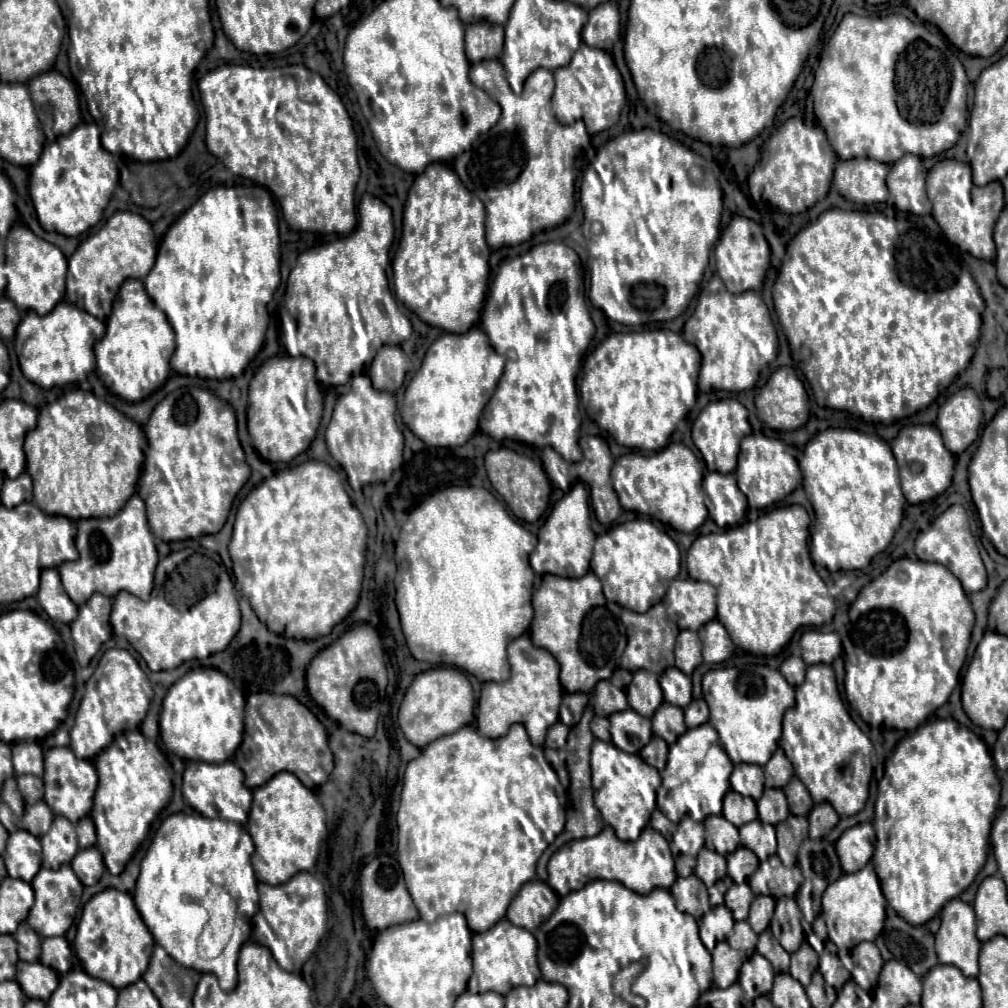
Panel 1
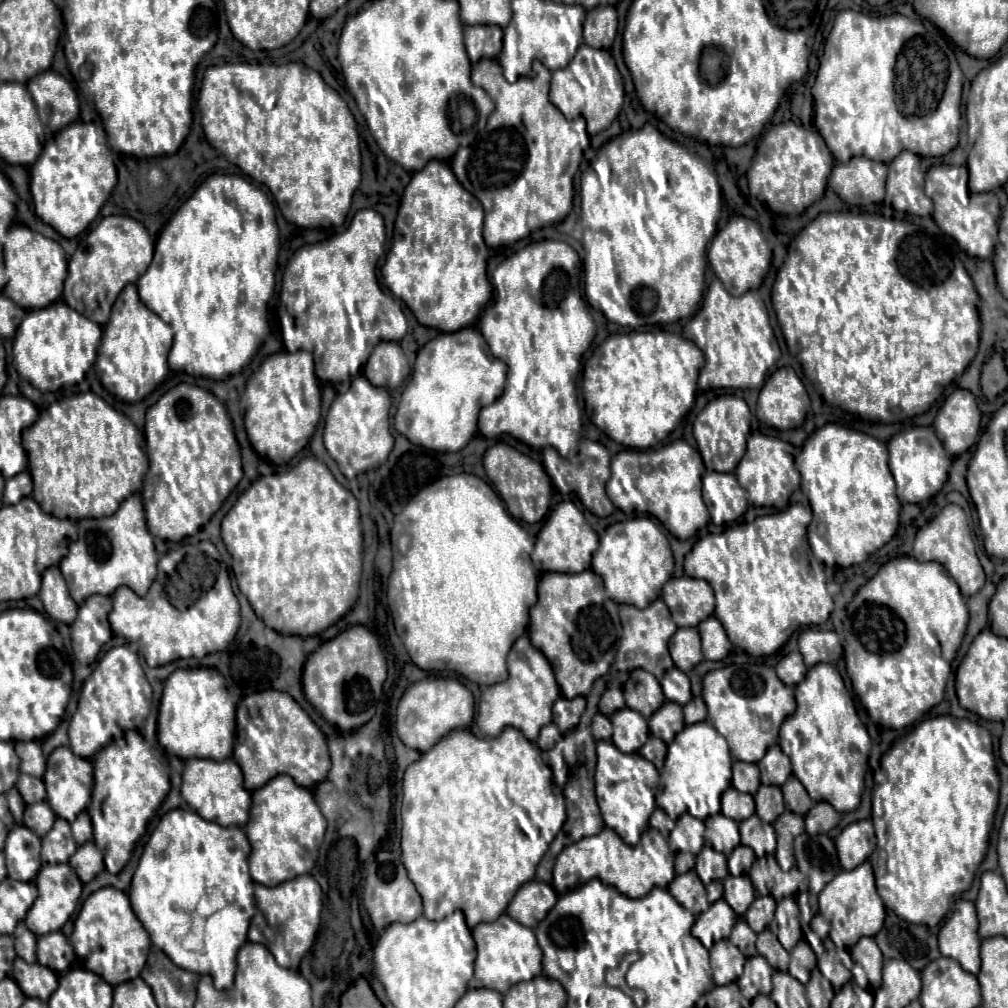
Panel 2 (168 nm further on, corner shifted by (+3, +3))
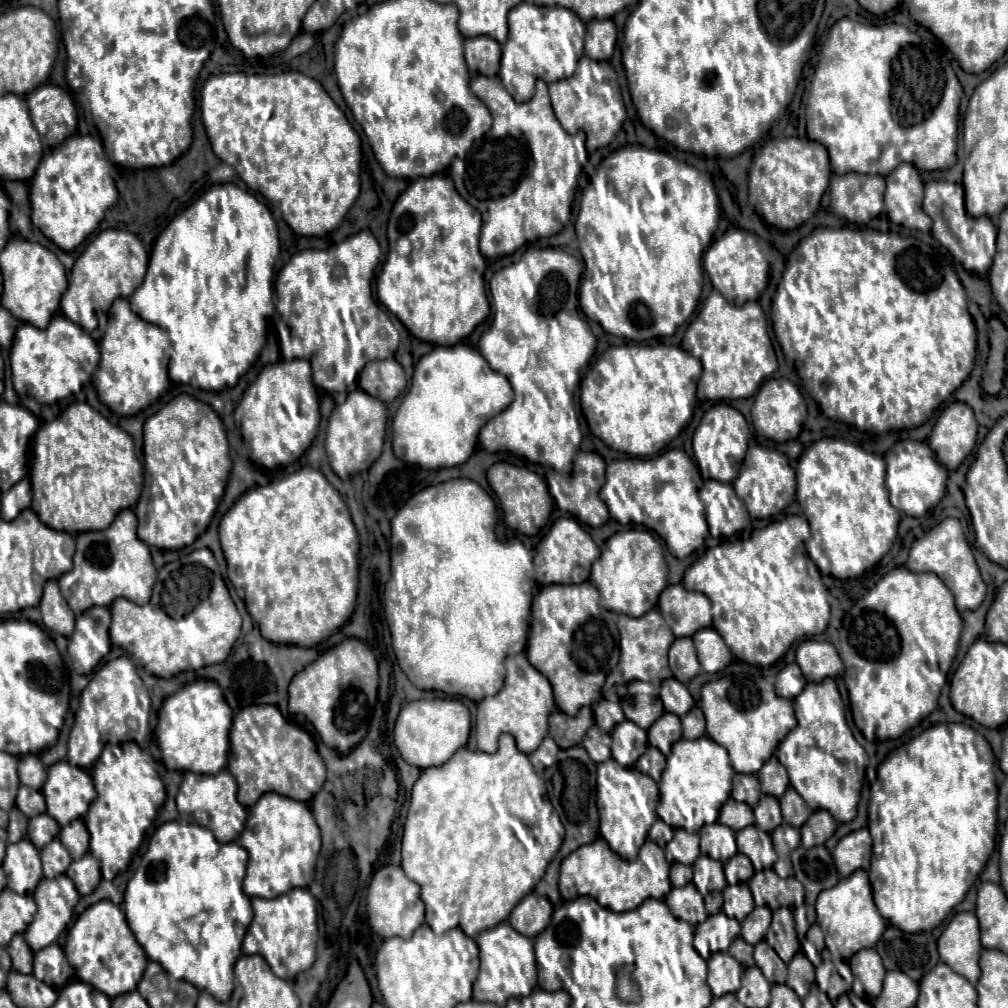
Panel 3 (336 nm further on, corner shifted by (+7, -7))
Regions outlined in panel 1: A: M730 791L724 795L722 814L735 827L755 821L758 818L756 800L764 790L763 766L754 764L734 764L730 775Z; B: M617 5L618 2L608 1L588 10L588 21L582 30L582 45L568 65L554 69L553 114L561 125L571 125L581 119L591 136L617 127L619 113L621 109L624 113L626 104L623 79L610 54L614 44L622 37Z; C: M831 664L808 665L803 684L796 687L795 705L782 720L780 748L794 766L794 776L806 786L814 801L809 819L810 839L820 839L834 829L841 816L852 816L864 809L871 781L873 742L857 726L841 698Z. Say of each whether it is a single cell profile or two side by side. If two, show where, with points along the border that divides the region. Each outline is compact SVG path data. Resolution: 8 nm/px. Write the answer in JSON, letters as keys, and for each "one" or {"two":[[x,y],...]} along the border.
{"A":{"two":[[730,790],[732,789],[744,796],[751,796],[755,800]]},"B":{"two":[[582,42],[584,41],[590,46],[609,52]]},"C":{"two":[[814,804],[826,802],[840,816]]}}

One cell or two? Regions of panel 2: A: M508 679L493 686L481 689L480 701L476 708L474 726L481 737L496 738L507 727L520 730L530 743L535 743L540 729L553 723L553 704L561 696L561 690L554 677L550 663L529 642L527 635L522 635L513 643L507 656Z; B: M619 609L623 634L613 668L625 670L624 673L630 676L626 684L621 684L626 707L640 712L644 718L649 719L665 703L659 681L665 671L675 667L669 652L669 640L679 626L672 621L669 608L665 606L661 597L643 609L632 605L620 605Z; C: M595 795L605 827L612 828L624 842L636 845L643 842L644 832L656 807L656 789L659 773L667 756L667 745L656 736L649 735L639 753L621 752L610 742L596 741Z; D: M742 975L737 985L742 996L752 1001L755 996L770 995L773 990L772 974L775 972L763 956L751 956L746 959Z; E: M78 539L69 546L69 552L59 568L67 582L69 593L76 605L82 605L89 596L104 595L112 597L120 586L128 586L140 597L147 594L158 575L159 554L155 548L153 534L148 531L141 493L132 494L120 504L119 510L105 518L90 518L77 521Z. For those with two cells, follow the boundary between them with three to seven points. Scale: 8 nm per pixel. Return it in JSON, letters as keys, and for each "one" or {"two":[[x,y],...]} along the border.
{"A":"one","B":{"two":[[626,672],[640,667],[659,680]]},"C":{"two":[[639,752],[649,761],[659,772]]},"D":"one","E":"one"}

